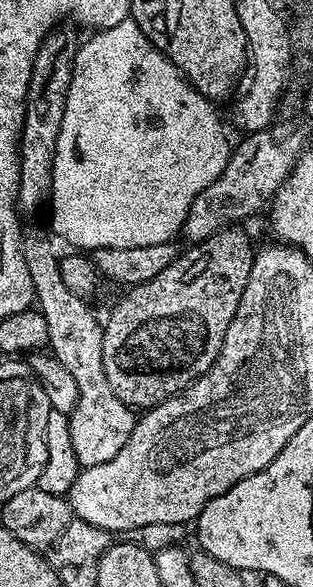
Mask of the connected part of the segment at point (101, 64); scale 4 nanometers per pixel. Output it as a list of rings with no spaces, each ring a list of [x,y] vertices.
[[[128,17],[121,24],[113,24],[113,28],[108,30],[101,30],[90,35],[92,38],[80,45],[78,52],[75,54],[75,67],[73,68],[73,76],[71,83],[67,89],[67,99],[65,100],[65,116],[61,120],[61,132],[57,136],[57,148],[55,149],[55,159],[53,160],[53,188],[51,189],[51,197],[49,199],[49,210],[51,206],[51,230],[50,233],[56,239],[64,238],[68,242],[68,247],[78,248],[83,252],[90,252],[97,248],[141,248],[145,244],[161,244],[162,242],[169,242],[174,239],[176,235],[182,231],[185,224],[185,216],[189,212],[189,208],[193,204],[193,200],[197,200],[197,196],[201,192],[205,192],[205,188],[209,188],[209,184],[213,184],[213,180],[217,180],[217,176],[221,176],[221,172],[227,163],[227,155],[229,153],[229,142],[223,139],[223,126],[219,123],[219,114],[216,107],[213,105],[211,99],[207,98],[201,92],[197,92],[192,88],[191,83],[180,74],[177,67],[175,67],[170,60],[165,57],[158,48],[145,36],[145,32],[141,32],[141,28],[135,23],[135,19]]]

